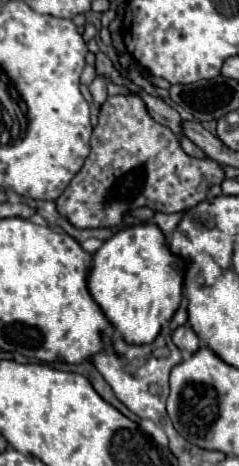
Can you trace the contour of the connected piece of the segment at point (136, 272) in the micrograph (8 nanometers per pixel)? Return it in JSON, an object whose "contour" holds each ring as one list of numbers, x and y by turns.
{"contour":[[156,224,124,227,92,256,88,290,110,324,128,344,150,344,160,328,172,320,182,300,184,260,178,260,164,244]]}

